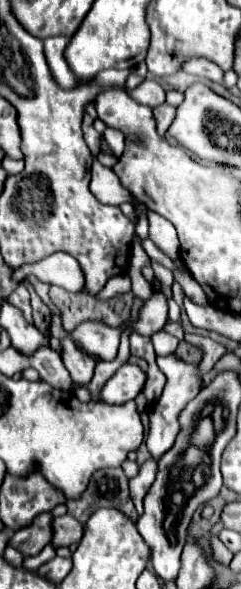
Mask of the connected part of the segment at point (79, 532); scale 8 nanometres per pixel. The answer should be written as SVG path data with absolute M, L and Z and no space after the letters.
M63 515L63 517L55 517L55 537L53 537L53 547L61 547L61 545L73 545L79 543L79 539L83 537L83 525L73 517L73 515Z

